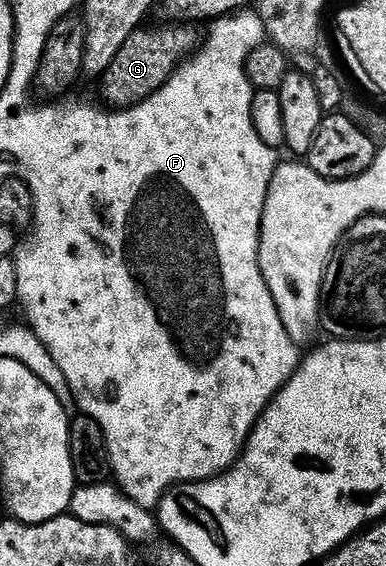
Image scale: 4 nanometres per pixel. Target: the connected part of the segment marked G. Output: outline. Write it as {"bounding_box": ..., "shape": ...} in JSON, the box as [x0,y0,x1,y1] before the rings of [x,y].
{"bounding_box":[100,21,193,109],"shape":[[[167,21],[167,35],[155,33],[151,37],[151,35],[144,35],[138,29],[135,30],[135,37],[127,37],[127,41],[121,46],[119,53],[115,53],[115,61],[111,61],[105,74],[100,76],[101,95],[105,98],[106,103],[104,106],[109,109],[124,109],[144,103],[145,100],[151,98],[189,57],[185,51],[187,35],[183,37],[181,33],[191,35],[193,27],[192,22],[183,21],[183,29],[177,29],[177,21]]]}

